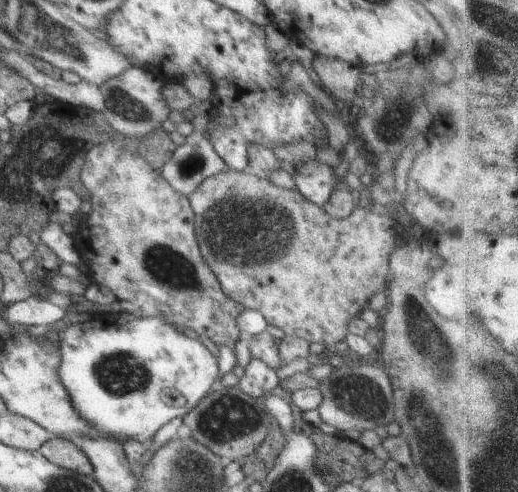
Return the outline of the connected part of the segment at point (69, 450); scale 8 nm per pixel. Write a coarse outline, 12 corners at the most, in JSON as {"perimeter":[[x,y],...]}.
{"perimeter":[[70,439],[39,450],[52,464],[92,476],[93,466]]}

